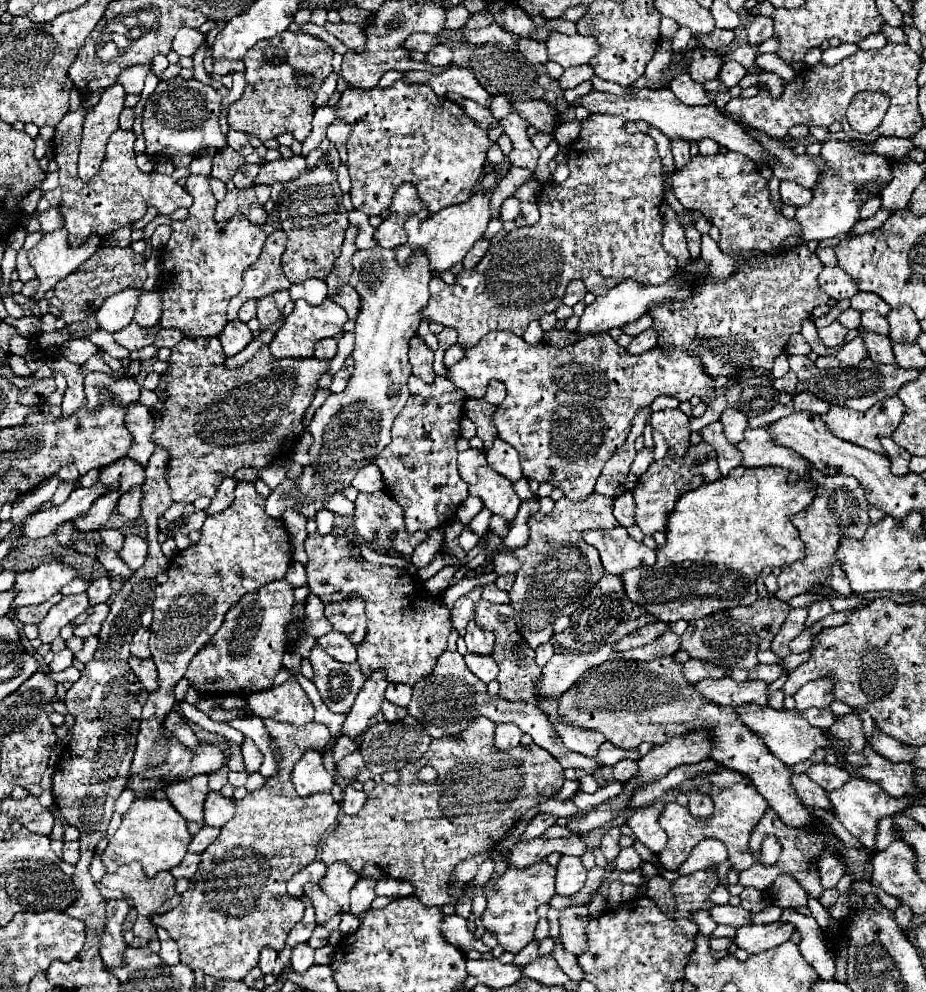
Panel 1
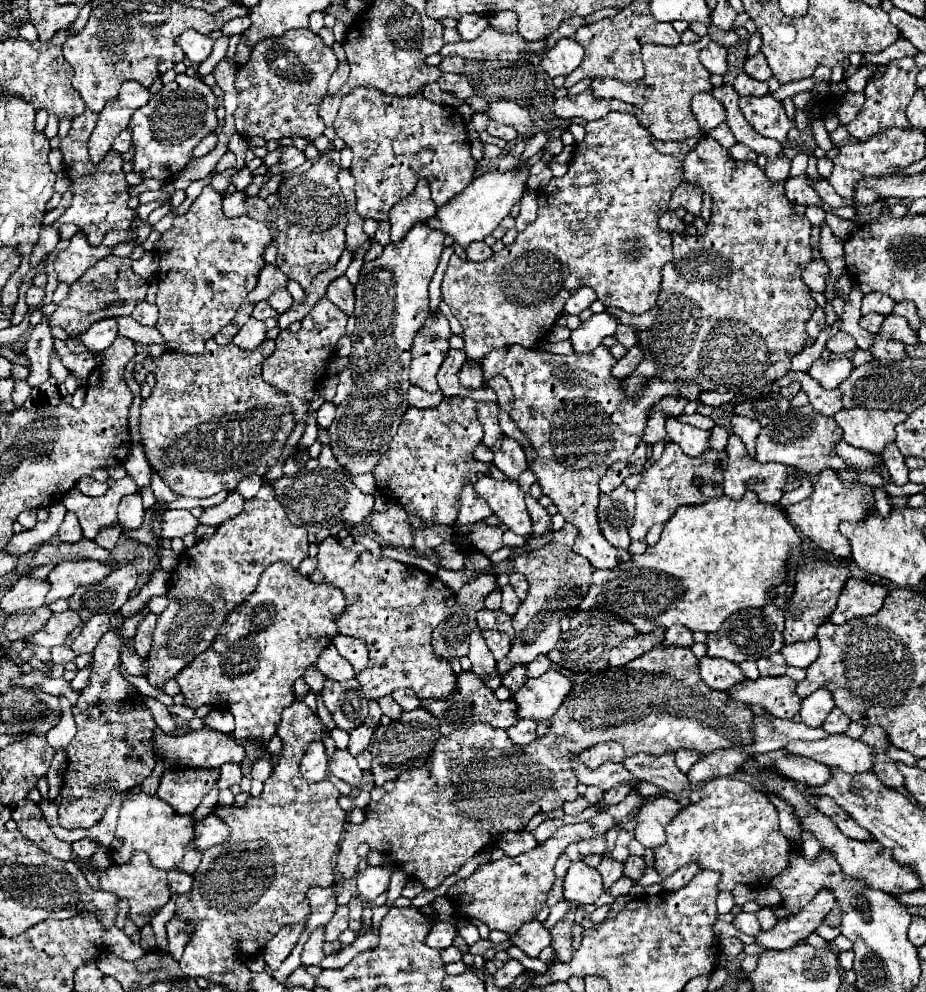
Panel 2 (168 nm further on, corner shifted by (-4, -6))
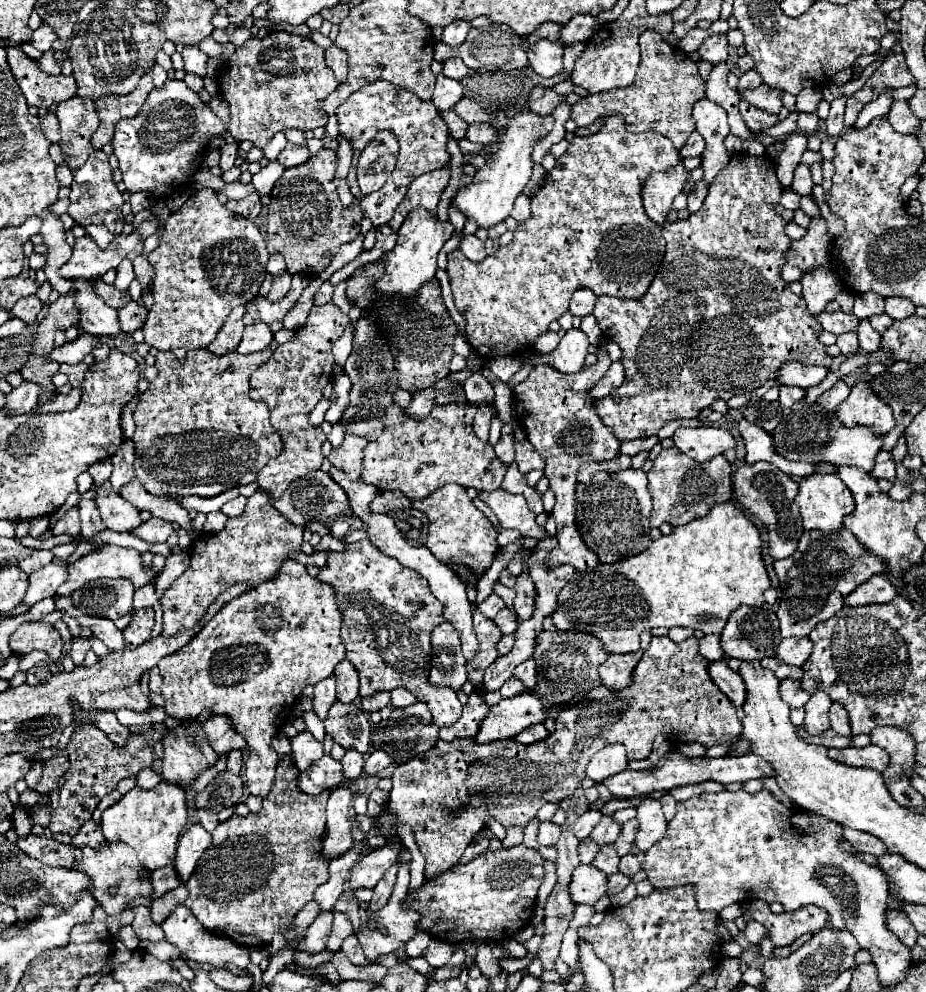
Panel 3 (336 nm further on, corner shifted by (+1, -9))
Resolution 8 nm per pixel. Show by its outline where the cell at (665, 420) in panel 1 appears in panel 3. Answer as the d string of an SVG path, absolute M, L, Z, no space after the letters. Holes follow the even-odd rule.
M679 427L673 435L673 443L679 451L699 463L705 463L715 455L721 455L723 451L735 447L733 435L725 429L715 427Z

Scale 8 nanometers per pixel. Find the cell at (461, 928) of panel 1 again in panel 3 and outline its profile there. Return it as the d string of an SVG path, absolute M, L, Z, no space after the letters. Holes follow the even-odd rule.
M419 931L413 939L407 941L407 949L405 949L405 953L407 953L409 957L421 957L423 951L425 951L425 947L429 947L431 941L433 941L433 937L427 935L427 931Z

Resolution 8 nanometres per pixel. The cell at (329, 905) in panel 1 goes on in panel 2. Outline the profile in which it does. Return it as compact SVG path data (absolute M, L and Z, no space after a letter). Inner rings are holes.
M338 906L334 918L326 924L324 928L324 934L326 934L326 940L328 942L334 942L340 938L340 934L348 928L348 906Z

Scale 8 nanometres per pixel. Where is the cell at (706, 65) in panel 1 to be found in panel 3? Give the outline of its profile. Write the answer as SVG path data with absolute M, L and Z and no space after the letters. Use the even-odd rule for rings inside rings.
M715 35L715 37L705 39L697 53L699 53L701 61L709 61L711 65L727 61L727 57L729 57L729 45L727 45L725 35Z

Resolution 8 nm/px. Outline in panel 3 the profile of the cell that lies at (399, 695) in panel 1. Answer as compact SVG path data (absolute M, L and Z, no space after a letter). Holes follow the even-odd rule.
M395 689L395 691L391 691L391 705L393 707L397 707L397 709L403 709L403 707L411 707L411 705L415 705L417 703L417 699L415 699L415 695L411 695L409 691L405 691L405 689Z

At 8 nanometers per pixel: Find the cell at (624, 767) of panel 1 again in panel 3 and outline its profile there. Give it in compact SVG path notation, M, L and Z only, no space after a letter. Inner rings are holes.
M587 811L581 817L577 817L577 821L573 823L575 837L577 839L585 839L593 831L593 827L599 823L599 819L603 819L601 811Z

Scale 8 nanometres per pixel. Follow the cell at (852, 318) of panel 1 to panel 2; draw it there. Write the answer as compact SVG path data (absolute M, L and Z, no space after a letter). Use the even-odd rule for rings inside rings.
M866 314L866 316L862 316L860 326L866 328L868 332L876 334L882 328L882 322L884 322L884 316L882 314Z

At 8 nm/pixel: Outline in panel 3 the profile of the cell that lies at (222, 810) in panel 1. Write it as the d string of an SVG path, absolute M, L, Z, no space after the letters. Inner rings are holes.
M195 823L191 825L179 839L177 843L177 855L175 855L175 869L177 875L181 877L181 881L185 883L189 879L189 875L193 873L199 857L203 855L203 851L211 845L211 833L201 825Z

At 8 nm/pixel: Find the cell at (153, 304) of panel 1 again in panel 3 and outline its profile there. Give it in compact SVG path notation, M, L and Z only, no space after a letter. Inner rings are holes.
M129 301L123 309L119 309L119 323L123 331L135 333L137 329L143 327L145 319L147 319L147 309L135 301Z

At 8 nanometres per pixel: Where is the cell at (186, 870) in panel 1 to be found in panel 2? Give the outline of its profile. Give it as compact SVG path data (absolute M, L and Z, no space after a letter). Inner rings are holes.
M170 870L168 872L168 886L172 894L186 894L192 888L192 876L178 872L178 870Z

